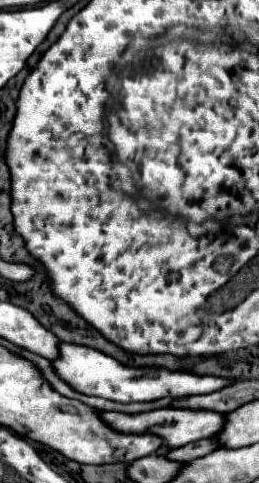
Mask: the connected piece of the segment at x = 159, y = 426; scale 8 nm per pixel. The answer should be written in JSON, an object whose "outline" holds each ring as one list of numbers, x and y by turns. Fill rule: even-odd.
{"outline":[[161,408,141,414,123,414,123,412,101,412,101,418,119,432,133,432,133,434,157,434,165,440,169,448,181,448,189,442,197,442,203,438,217,436,225,426,225,414,213,410,189,410,189,408]]}

